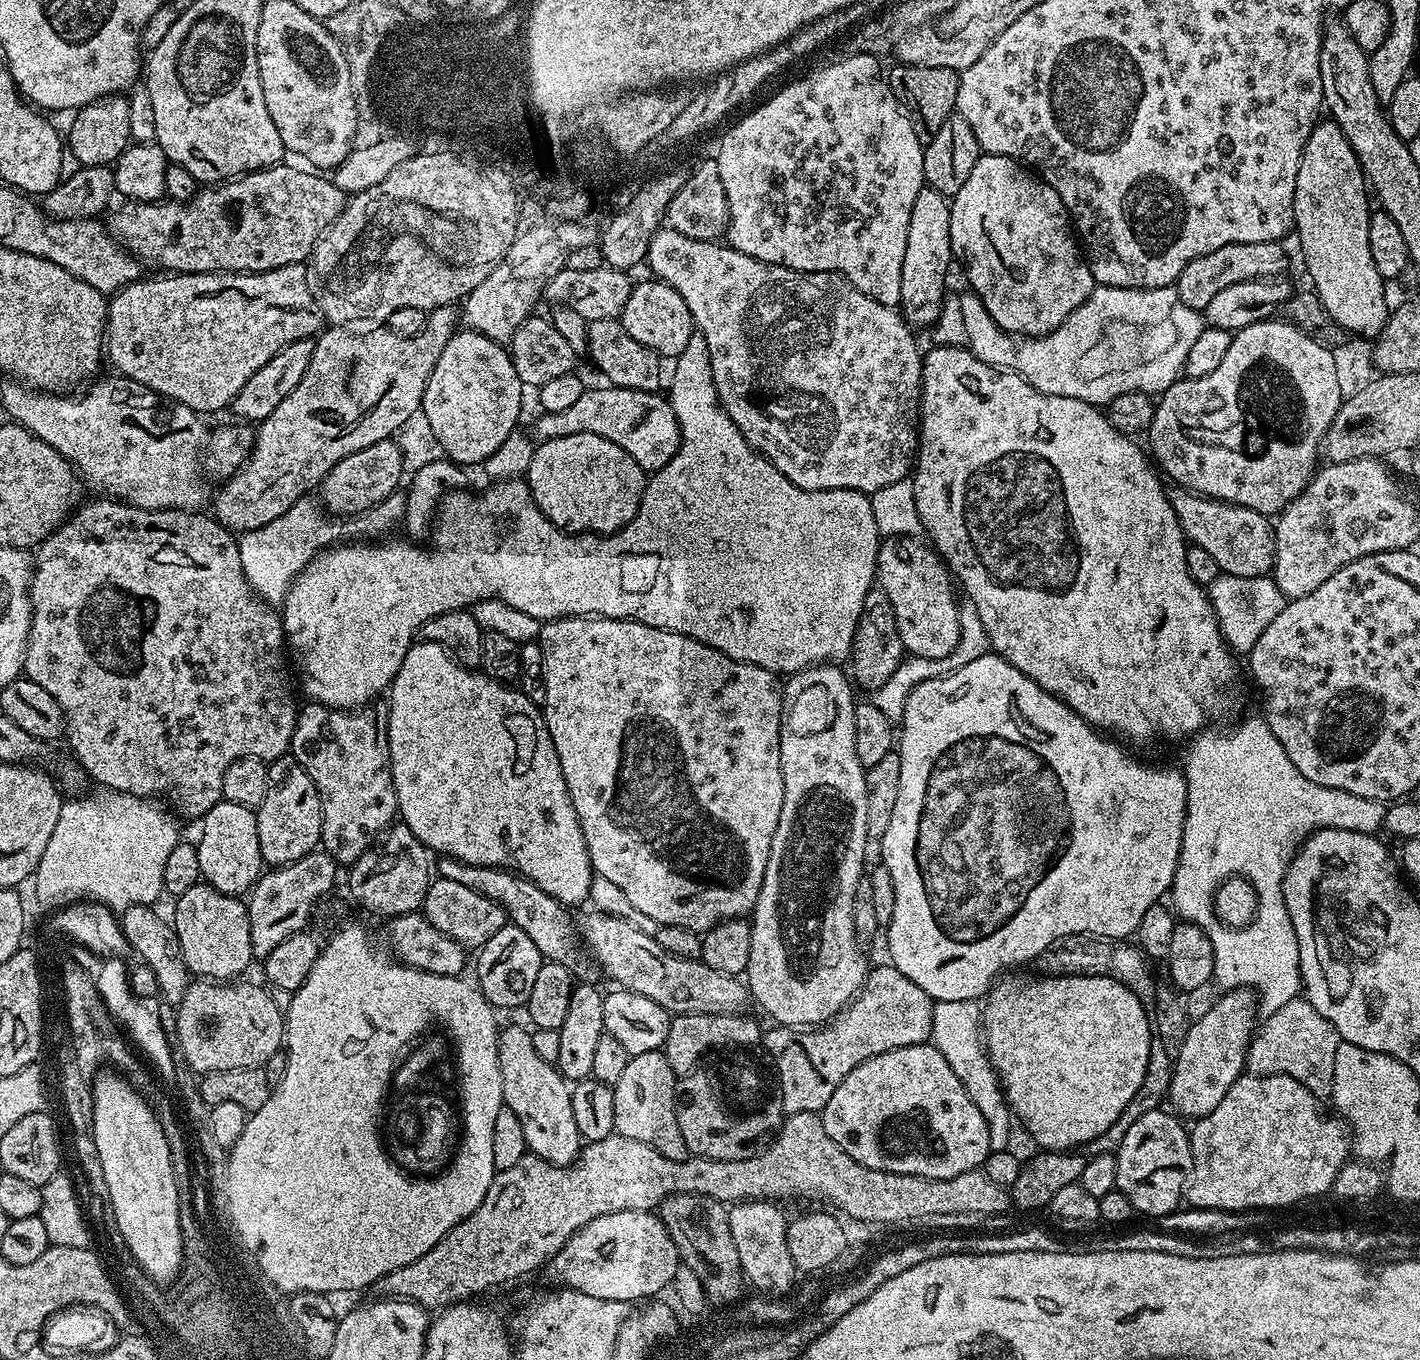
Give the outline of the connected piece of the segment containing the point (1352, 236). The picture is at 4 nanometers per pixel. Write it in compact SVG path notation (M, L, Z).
M1330 118L1313 124L1312 133L1304 147L1302 162L1298 166L1298 182L1294 190L1294 236L1300 239L1300 252L1304 255L1304 268L1312 279L1311 287L1322 306L1344 328L1345 333L1375 338L1388 320L1390 303L1384 293L1386 282L1374 266L1370 255L1370 196L1366 191L1364 172L1356 152L1346 142L1346 134Z

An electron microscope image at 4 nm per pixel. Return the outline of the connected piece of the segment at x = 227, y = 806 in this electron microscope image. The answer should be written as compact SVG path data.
M221 799L199 821L198 827L200 840L197 839L195 845L203 883L224 894L243 897L260 879L265 867L258 846L255 811L246 806L238 806L238 802Z

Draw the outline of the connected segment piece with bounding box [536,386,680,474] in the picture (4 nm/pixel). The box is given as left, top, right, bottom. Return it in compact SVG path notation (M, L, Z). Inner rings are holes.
M615 386L603 387L585 387L582 398L576 399L567 410L540 414L536 420L537 437L540 440L550 440L562 438L566 434L598 434L598 438L610 438L610 442L614 442L614 446L622 446L622 450L626 450L630 454L630 458L634 458L634 462L638 462L638 466L644 468L645 473L651 474L662 466L666 466L666 462L670 462L670 458L674 458L680 445L680 427L671 402L659 391L643 392Z

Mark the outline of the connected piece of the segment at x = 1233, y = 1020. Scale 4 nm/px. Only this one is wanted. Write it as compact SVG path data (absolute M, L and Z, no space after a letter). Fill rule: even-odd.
M1233 988L1220 995L1224 996L1218 997L1216 1004L1210 1005L1201 1016L1199 1013L1193 1019L1182 1042L1182 1050L1178 1050L1178 1058L1171 1069L1173 1072L1172 1081L1168 1084L1168 1096L1172 1099L1171 1107L1184 1118L1199 1118L1210 1114L1210 1110L1214 1110L1214 1106L1218 1106L1218 1102L1226 1098L1226 1090L1230 1090L1230 1086L1234 1086L1234 1082L1239 1080L1245 1071L1244 1059L1248 1053L1248 1044L1252 1041L1254 1029L1258 1024L1258 997L1251 988Z

